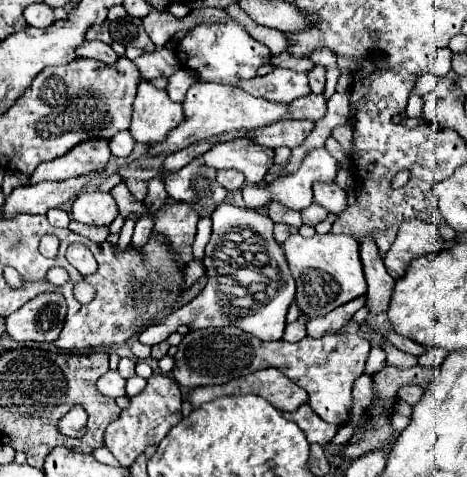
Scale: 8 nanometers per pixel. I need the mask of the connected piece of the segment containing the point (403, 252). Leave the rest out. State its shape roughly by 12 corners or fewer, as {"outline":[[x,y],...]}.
{"outline":[[420,219],[400,225],[384,257],[394,279],[412,259],[440,253],[436,225]]}

